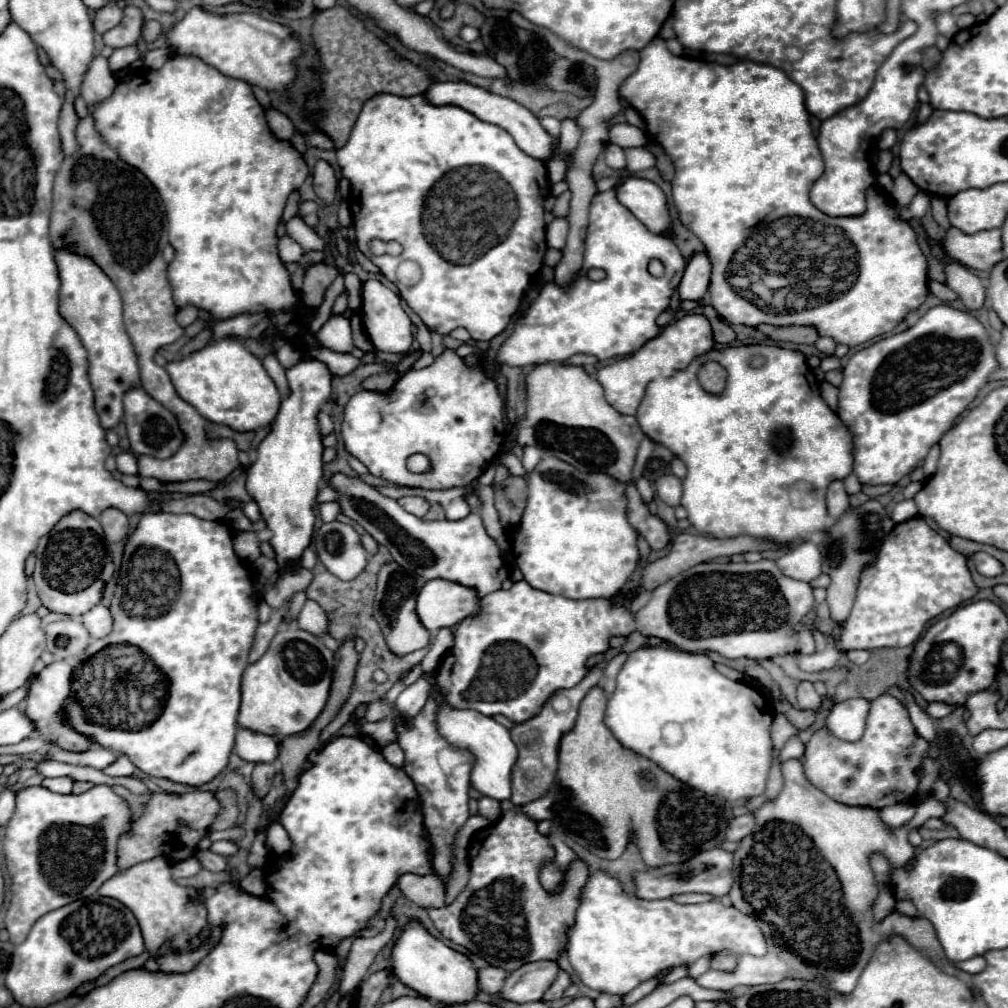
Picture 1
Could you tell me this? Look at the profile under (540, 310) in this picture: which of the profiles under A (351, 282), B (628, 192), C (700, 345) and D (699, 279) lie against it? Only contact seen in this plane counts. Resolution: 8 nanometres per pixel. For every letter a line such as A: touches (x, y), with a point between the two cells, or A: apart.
A: apart
B: touches (636, 217)
C: touches (633, 351)
D: touches (685, 268)

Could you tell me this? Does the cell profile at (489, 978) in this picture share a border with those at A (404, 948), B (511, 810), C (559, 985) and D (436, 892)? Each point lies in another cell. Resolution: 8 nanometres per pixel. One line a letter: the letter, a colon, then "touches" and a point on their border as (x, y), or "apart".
A: touches (478, 980)
B: touches (500, 967)
C: apart
D: apart

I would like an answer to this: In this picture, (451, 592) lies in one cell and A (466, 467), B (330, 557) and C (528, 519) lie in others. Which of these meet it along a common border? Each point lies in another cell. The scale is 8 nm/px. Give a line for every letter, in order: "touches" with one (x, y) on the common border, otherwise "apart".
A: apart
B: apart
C: apart

